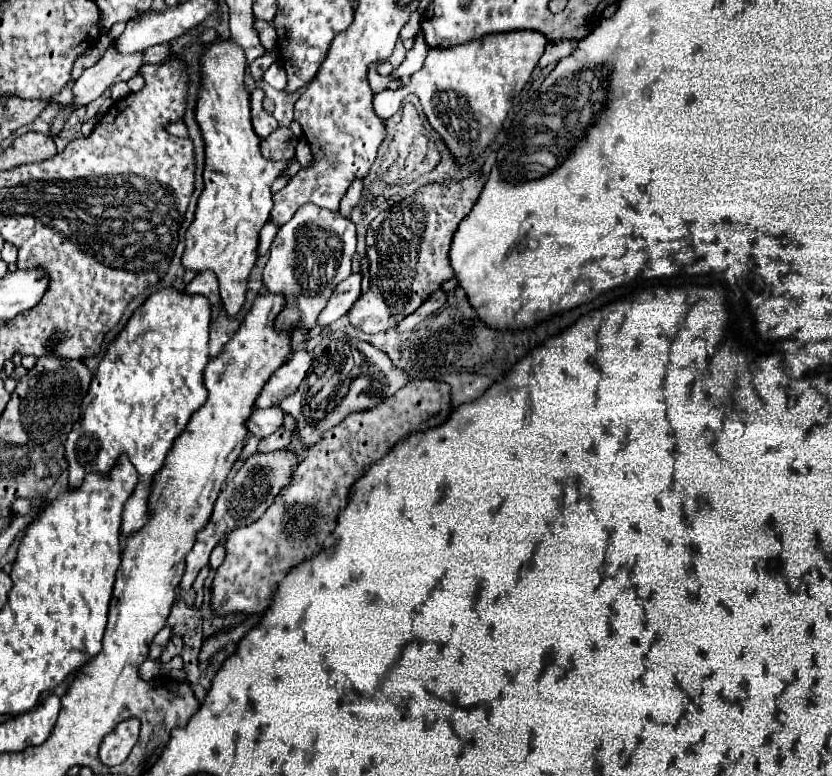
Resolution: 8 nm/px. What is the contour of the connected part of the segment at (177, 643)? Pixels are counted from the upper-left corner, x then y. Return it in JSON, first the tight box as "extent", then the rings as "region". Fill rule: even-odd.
{"extent":[160,636,182,664],"region":[[[172,636],[172,638],[170,638],[170,644],[164,648],[164,652],[162,652],[162,656],[160,656],[160,662],[166,664],[166,662],[170,662],[174,656],[178,656],[180,652],[182,652],[182,640],[180,640],[178,636]]]}

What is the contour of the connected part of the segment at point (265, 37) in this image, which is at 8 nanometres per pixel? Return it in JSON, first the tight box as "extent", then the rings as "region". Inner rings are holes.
{"extent":[254,20,276,50],"region":[[[254,20],[254,30],[258,32],[260,40],[262,40],[262,46],[266,50],[272,50],[274,44],[276,44],[276,30],[270,22],[264,22],[264,20]]]}

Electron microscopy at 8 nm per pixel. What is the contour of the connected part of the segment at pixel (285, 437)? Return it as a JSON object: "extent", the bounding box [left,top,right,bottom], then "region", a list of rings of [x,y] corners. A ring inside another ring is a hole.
{"extent":[258,428,292,452],"region":[[[278,428],[274,434],[266,436],[258,444],[258,452],[276,452],[276,450],[286,450],[292,440],[292,432],[286,428]]]}

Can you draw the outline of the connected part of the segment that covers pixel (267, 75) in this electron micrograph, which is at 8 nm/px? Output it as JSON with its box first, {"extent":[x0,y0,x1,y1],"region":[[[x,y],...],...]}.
{"extent":[262,64,286,90],"region":[[[272,64],[272,66],[264,72],[262,80],[268,82],[268,84],[270,84],[272,88],[276,88],[276,90],[284,90],[284,86],[286,86],[286,72],[284,72],[282,64]]]}

